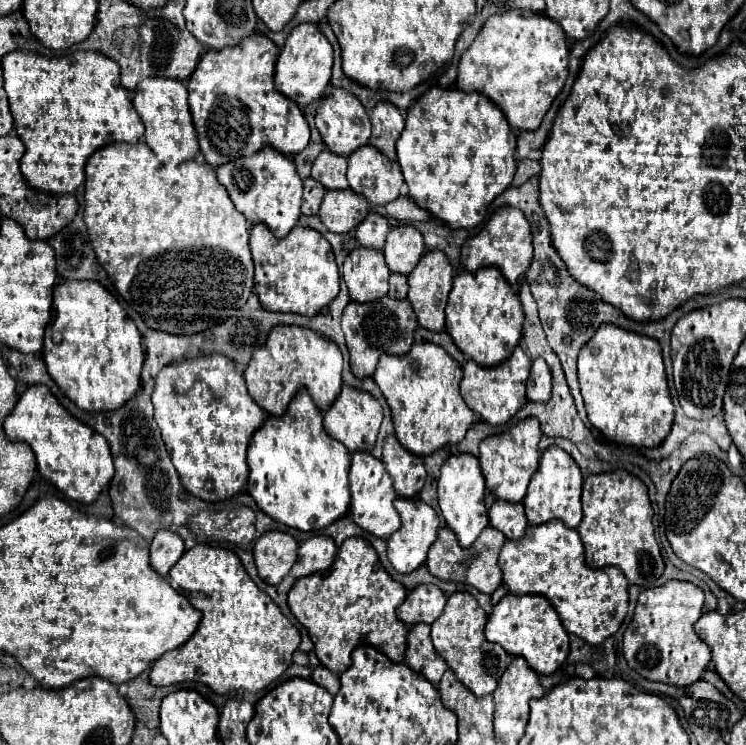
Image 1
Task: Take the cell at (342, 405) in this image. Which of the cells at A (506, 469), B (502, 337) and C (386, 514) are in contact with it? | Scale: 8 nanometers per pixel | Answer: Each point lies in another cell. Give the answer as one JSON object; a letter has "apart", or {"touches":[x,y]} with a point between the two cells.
{"A":"apart","B":"apart","C":{"touches":[360,451]}}

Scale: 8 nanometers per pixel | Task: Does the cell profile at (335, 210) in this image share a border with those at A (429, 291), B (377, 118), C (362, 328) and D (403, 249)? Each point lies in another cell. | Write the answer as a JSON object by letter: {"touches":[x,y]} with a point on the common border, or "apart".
{"A":"apart","B":"apart","C":"apart","D":"apart"}

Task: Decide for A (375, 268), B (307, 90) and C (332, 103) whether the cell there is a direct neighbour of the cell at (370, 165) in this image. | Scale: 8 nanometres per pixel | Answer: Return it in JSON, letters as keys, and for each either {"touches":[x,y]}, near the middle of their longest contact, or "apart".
{"A":"apart","B":"apart","C":{"touches":[356,149]}}

